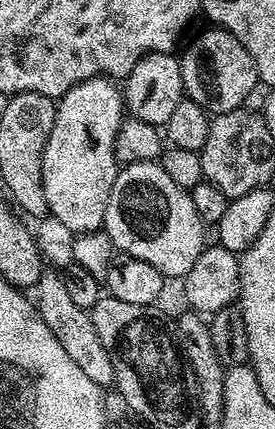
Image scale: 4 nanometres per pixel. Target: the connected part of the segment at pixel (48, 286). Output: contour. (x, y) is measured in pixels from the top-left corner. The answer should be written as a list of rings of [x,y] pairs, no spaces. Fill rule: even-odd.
[[[46,270],[37,283],[35,294],[37,294],[37,299],[35,298],[37,314],[47,325],[47,329],[55,333],[59,345],[67,349],[67,357],[71,357],[71,361],[75,361],[75,365],[79,365],[79,369],[83,369],[83,373],[87,373],[87,377],[91,377],[91,381],[95,381],[98,387],[108,388],[107,385],[113,383],[111,357],[107,357],[107,349],[103,349],[99,335],[95,333],[90,312],[79,309],[79,305],[71,301],[71,297],[67,294],[67,287],[63,285],[58,272]]]

